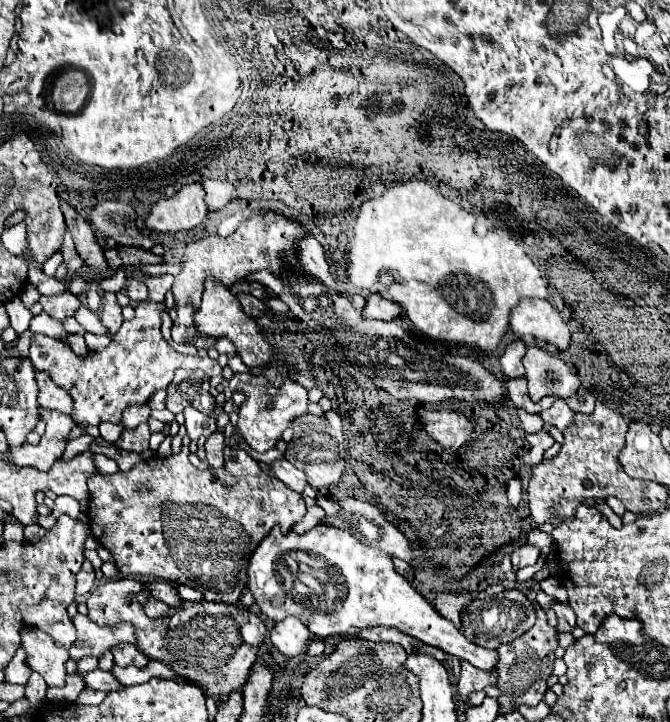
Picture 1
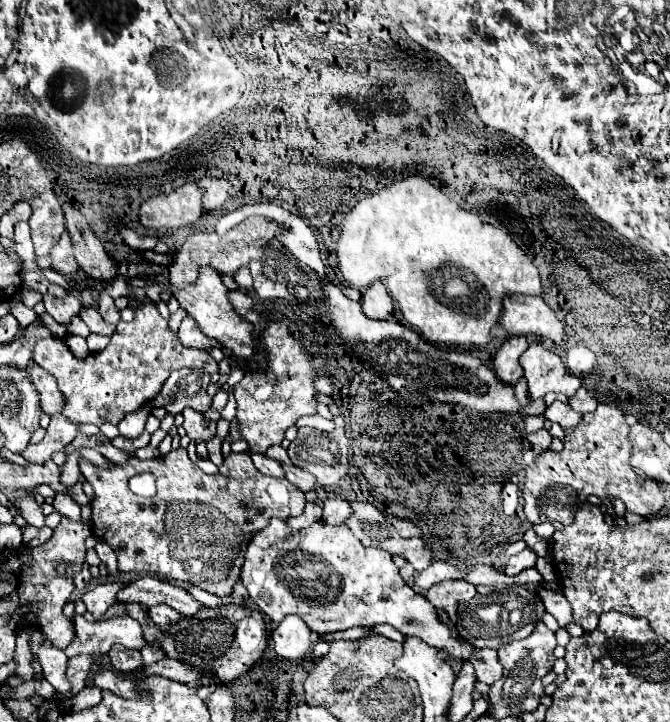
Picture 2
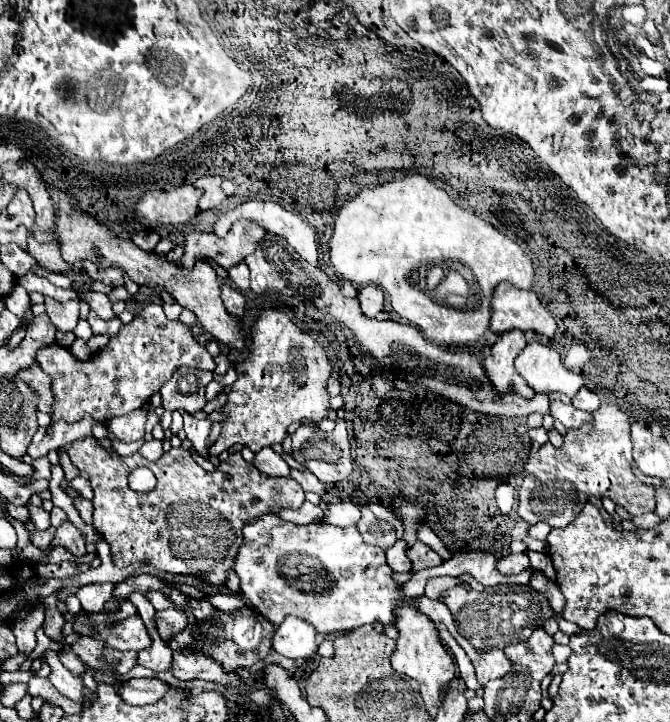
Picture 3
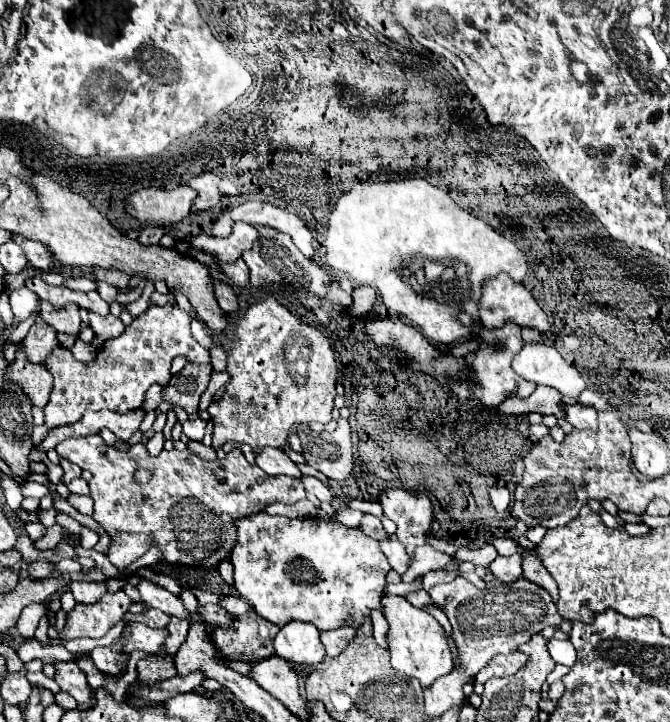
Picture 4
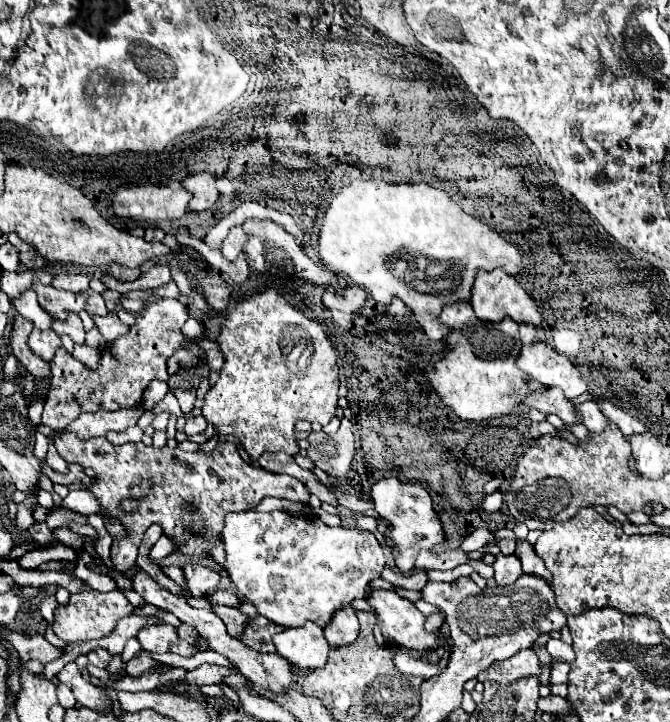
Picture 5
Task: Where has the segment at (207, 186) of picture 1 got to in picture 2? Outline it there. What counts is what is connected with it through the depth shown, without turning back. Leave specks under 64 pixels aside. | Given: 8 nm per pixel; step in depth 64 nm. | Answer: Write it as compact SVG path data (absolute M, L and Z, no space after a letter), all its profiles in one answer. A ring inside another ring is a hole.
M202 178L198 182L200 188L204 188L204 208L208 212L220 208L226 200L228 200L228 190L230 190L230 182L228 180L222 180L222 178Z

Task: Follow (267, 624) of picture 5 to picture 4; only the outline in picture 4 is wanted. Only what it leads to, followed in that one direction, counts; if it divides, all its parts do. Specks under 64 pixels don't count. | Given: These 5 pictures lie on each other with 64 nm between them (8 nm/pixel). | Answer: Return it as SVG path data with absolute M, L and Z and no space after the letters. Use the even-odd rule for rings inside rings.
M244 614L232 616L232 624L228 628L216 626L212 632L208 632L208 638L224 660L258 662L274 654L272 640L278 630L280 628L268 620L264 620L264 626L260 626L258 616Z

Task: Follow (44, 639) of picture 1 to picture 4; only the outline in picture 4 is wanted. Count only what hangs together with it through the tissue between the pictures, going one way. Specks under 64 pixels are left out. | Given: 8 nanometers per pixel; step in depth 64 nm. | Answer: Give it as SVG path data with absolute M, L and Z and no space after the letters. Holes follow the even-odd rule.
M54 662L54 666L56 666L54 682L60 686L60 690L70 694L78 704L90 702L90 688L78 664L76 662Z

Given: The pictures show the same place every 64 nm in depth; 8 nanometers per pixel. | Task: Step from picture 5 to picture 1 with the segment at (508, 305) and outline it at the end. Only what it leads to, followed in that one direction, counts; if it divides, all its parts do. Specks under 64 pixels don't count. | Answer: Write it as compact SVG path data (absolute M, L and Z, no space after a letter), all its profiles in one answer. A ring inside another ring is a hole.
M528 298L522 300L510 316L512 332L518 338L536 338L554 344L560 350L568 350L570 346L570 328L560 318L558 310L548 300Z

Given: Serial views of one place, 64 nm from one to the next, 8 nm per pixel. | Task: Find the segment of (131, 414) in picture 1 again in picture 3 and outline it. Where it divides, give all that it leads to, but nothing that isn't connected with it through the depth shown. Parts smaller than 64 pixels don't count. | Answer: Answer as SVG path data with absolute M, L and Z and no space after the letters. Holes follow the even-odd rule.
M138 408L128 416L118 416L116 420L108 420L106 426L114 432L118 440L140 440L144 438L144 424L146 424L146 410Z

